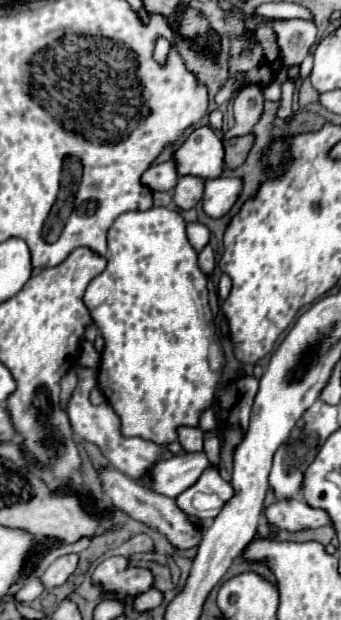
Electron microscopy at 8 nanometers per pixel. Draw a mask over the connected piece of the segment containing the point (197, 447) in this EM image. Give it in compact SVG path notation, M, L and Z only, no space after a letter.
M179 427L177 437L181 447L189 453L197 453L203 449L203 431L199 427Z

